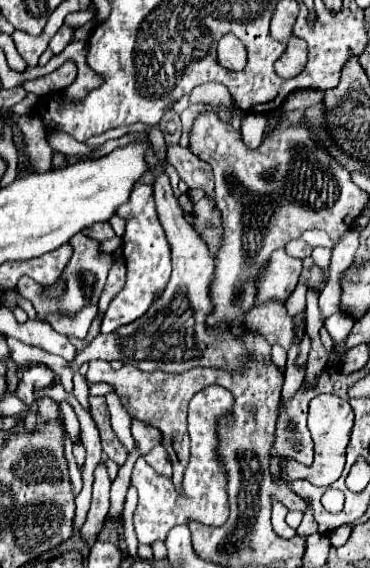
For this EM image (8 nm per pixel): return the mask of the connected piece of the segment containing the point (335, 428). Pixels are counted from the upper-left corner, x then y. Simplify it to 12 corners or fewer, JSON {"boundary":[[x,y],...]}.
{"boundary":[[336,394],[309,404],[312,466],[286,462],[290,478],[340,478],[354,412]]}

